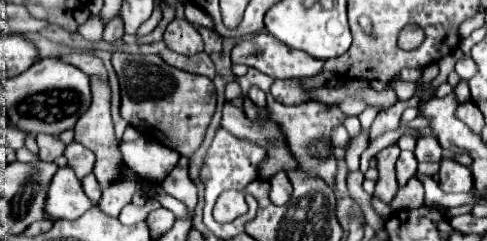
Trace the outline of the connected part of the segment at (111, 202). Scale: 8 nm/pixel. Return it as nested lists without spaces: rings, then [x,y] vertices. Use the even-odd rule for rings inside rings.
[[[128,176],[126,180],[122,182],[116,182],[114,186],[108,186],[102,190],[102,198],[98,202],[100,210],[104,214],[108,214],[110,218],[118,218],[120,216],[120,210],[132,202],[132,196],[136,194],[136,190],[140,190],[140,180],[138,178],[132,178]]]

